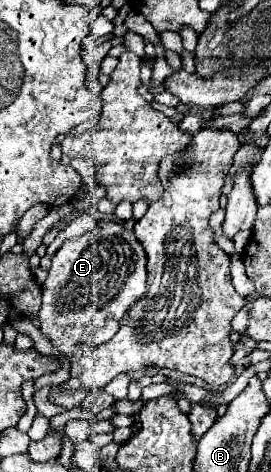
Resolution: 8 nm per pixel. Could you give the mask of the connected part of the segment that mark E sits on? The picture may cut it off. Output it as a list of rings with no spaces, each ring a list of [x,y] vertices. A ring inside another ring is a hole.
[[[101,221],[101,223],[97,225],[97,231],[85,233],[83,237],[73,237],[73,239],[65,241],[65,243],[61,245],[61,249],[53,255],[53,263],[51,263],[51,267],[49,267],[49,275],[47,275],[47,279],[45,279],[45,283],[43,283],[43,293],[41,293],[41,297],[43,297],[43,305],[41,305],[41,311],[39,311],[41,331],[43,331],[43,335],[47,335],[47,337],[53,341],[53,345],[57,347],[59,353],[71,355],[71,353],[67,353],[65,347],[61,347],[61,337],[59,337],[59,333],[61,333],[61,329],[63,329],[63,327],[61,327],[63,323],[77,323],[77,321],[87,321],[87,323],[93,323],[93,321],[121,321],[121,319],[127,315],[127,311],[131,309],[131,305],[133,305],[135,301],[139,301],[141,295],[145,293],[145,283],[147,283],[147,253],[143,251],[143,245],[141,245],[139,239],[135,237],[135,231],[133,231],[133,229],[125,229],[123,223]]]

